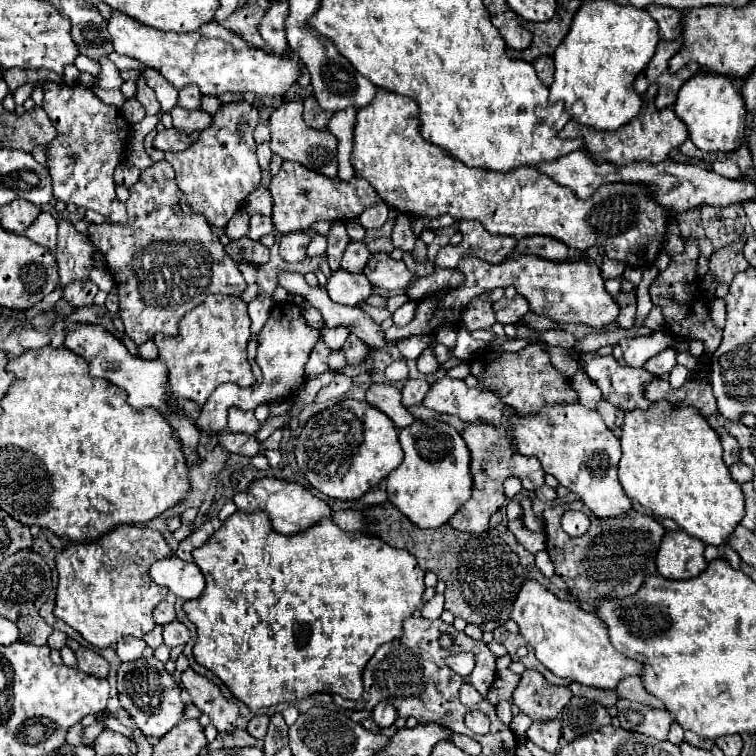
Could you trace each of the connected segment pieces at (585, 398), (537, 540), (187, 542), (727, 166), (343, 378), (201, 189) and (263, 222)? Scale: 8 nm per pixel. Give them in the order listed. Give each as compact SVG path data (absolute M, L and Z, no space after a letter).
M577 369L577 373L573 375L573 387L579 391L579 403L583 403L585 407L595 409L597 403L601 401L599 387L595 387L591 379L587 379L587 373L583 369Z
M509 521L507 526L519 543L531 553L536 554L538 551L546 548L545 535L543 533L529 531L522 521Z
M193 533L191 537L183 539L183 541L179 543L177 557L179 557L179 559L183 559L183 561L191 561L191 559L193 559L193 557L191 557L191 551L193 551L195 547L199 547L199 545L201 545L199 541L201 541L201 539L199 539L199 533Z
M717 161L713 163L713 171L727 179L741 179L741 171L733 161Z
M337 373L337 377L335 377L329 385L325 385L325 387L319 391L317 403L329 401L329 399L339 399L343 393L347 393L347 389L351 387L351 383L353 383L351 377L347 377L345 373Z
M251 101L225 103L215 115L211 127L201 131L197 143L185 151L167 151L165 159L175 169L179 189L185 193L191 211L205 213L215 227L225 227L241 209L247 195L261 183L261 167L255 155L253 129L259 121L257 107Z
M255 213L255 215L251 215L251 229L249 229L247 237L251 237L251 239L261 239L263 235L273 233L273 229L275 229L275 225L273 225L271 217L265 217L265 215Z

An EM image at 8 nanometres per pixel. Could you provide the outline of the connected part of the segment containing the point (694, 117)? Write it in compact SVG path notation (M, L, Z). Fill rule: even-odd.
M705 71L693 75L681 87L673 111L687 125L689 139L701 151L713 151L713 153L735 151L743 139L745 103L739 91L733 89L731 79L723 79L723 75L707 75Z

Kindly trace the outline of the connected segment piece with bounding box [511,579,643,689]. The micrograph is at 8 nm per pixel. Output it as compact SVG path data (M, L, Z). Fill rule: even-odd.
M525 581L511 611L525 641L535 649L537 659L555 675L569 677L587 687L615 689L627 675L643 675L643 663L625 657L611 647L607 625L593 613L557 599L537 581Z

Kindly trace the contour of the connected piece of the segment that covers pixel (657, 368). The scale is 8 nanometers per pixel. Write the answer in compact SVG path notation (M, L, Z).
M669 347L669 349L665 349L663 353L659 353L659 355L655 355L653 359L649 359L647 365L645 365L645 369L647 369L649 373L653 373L655 377L659 377L659 375L663 375L663 373L669 373L675 365L677 365L677 351Z

